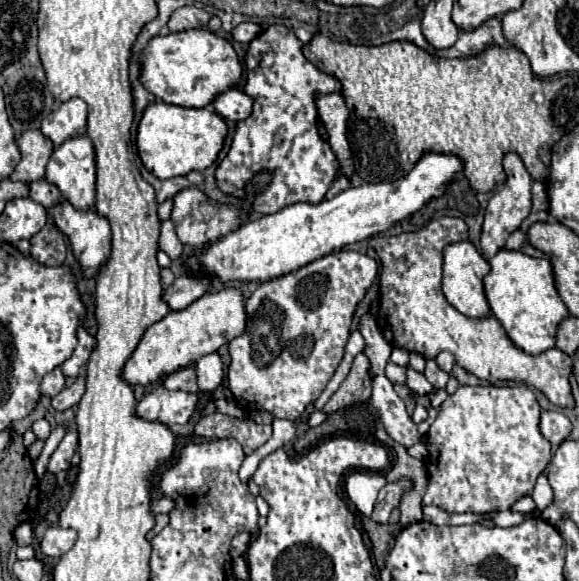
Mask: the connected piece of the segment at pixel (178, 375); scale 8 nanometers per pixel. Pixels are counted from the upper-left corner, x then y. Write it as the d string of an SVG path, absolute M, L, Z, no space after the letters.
M183 367L183 369L177 369L173 371L171 375L165 377L163 381L163 387L165 389L181 389L181 391L199 391L197 389L197 373L193 367Z

